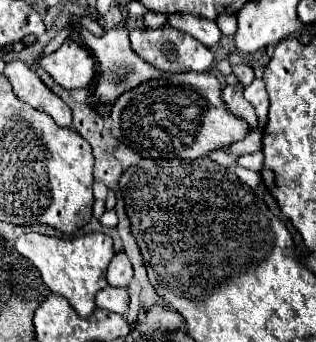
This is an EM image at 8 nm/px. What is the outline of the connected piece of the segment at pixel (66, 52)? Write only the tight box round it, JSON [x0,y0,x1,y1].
[41,41,95,89]

